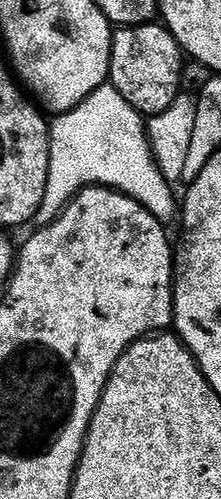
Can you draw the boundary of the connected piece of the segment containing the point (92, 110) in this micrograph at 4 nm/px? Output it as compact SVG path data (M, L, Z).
M110 82L96 86L80 104L75 104L68 112L60 112L49 124L49 166L45 178L45 194L41 197L41 206L37 206L34 223L42 226L54 220L59 212L67 205L67 201L81 188L88 186L102 186L115 188L129 198L141 202L149 214L153 214L161 221L170 221L171 215L177 212L177 196L171 193L172 181L162 176L157 162L151 154L150 142L147 140L147 130L144 117L117 90Z

